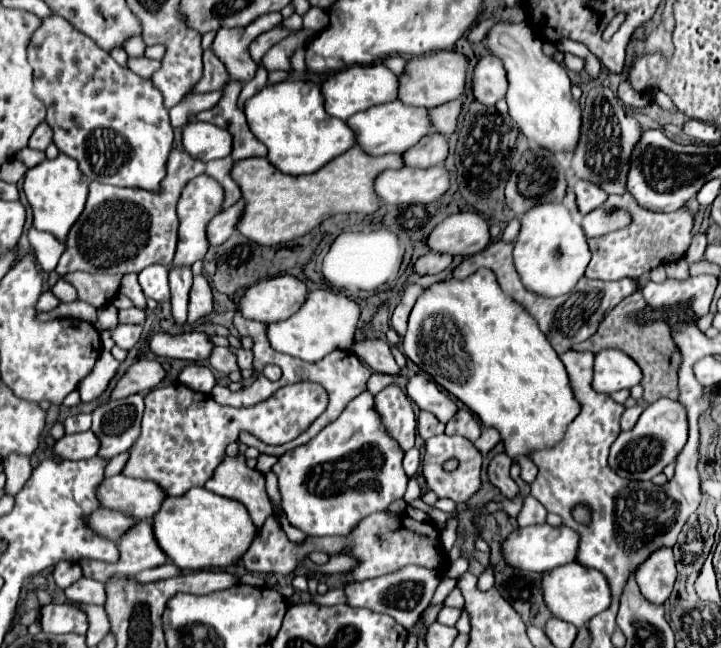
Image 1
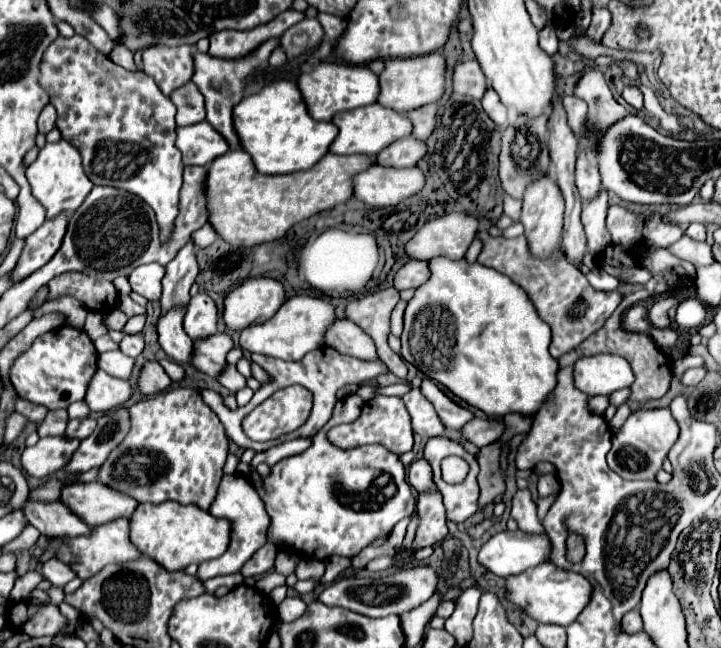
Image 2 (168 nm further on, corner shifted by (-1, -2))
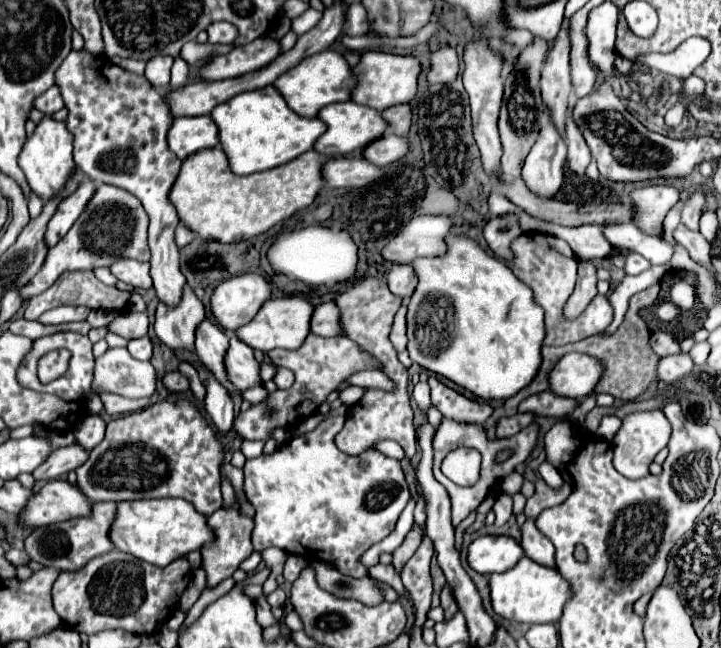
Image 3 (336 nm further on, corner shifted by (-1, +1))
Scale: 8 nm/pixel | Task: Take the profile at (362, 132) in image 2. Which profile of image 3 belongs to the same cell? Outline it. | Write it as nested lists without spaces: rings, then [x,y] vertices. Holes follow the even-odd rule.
[[[347,101],[347,103],[333,103],[327,105],[323,111],[319,111],[317,115],[321,121],[327,123],[327,131],[319,137],[319,141],[315,143],[315,151],[321,155],[341,155],[341,153],[353,153],[357,149],[365,149],[371,141],[383,137],[383,133],[389,129],[387,121],[383,121],[383,115],[371,107],[363,107],[355,101]]]

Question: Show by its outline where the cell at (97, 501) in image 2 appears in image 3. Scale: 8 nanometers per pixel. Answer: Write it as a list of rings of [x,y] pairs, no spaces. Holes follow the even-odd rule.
[[[55,479],[29,499],[25,513],[21,513],[21,521],[29,527],[43,527],[75,517],[89,517],[91,505],[93,503],[87,501],[79,485],[67,479]]]

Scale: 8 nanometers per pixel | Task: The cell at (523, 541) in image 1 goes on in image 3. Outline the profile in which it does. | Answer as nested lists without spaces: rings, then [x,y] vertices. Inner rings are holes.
[[[483,535],[469,545],[467,561],[477,573],[491,575],[511,569],[523,555],[523,547],[509,535]]]

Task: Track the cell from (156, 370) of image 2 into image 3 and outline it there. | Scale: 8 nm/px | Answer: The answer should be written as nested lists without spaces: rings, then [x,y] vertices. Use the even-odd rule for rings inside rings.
[[[179,371],[165,373],[161,381],[163,381],[163,385],[165,385],[169,391],[187,391],[187,389],[189,389],[187,377],[183,377]]]

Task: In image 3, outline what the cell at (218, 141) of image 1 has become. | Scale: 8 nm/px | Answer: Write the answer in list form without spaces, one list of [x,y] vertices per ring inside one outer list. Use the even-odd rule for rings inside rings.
[[[211,115],[201,117],[179,117],[173,121],[169,135],[169,149],[179,157],[189,157],[191,153],[197,153],[199,149],[209,149],[219,145],[219,133],[215,129],[215,123],[211,121]]]

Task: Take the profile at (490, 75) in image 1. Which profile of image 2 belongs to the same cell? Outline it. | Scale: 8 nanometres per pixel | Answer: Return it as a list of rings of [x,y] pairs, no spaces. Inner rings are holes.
[[[477,60],[459,62],[453,68],[453,92],[481,100],[483,88],[487,88],[487,80],[485,80],[483,70],[479,68]]]

